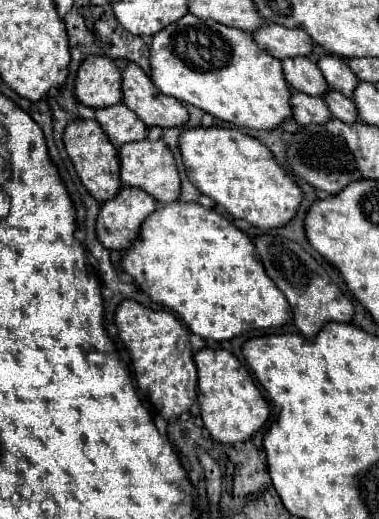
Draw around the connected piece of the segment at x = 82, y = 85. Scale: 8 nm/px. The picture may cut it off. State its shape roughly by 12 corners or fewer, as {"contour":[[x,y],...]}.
{"contour":[[88,56],[74,96],[88,108],[122,102],[118,64]]}

